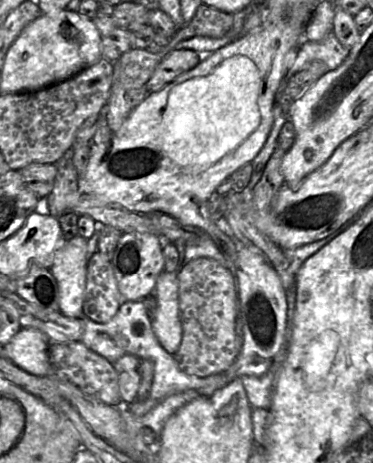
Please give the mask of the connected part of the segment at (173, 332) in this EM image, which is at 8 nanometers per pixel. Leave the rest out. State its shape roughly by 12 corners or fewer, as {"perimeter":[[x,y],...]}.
{"perimeter":[[178,273],[157,279],[152,320],[175,355],[183,339]]}

